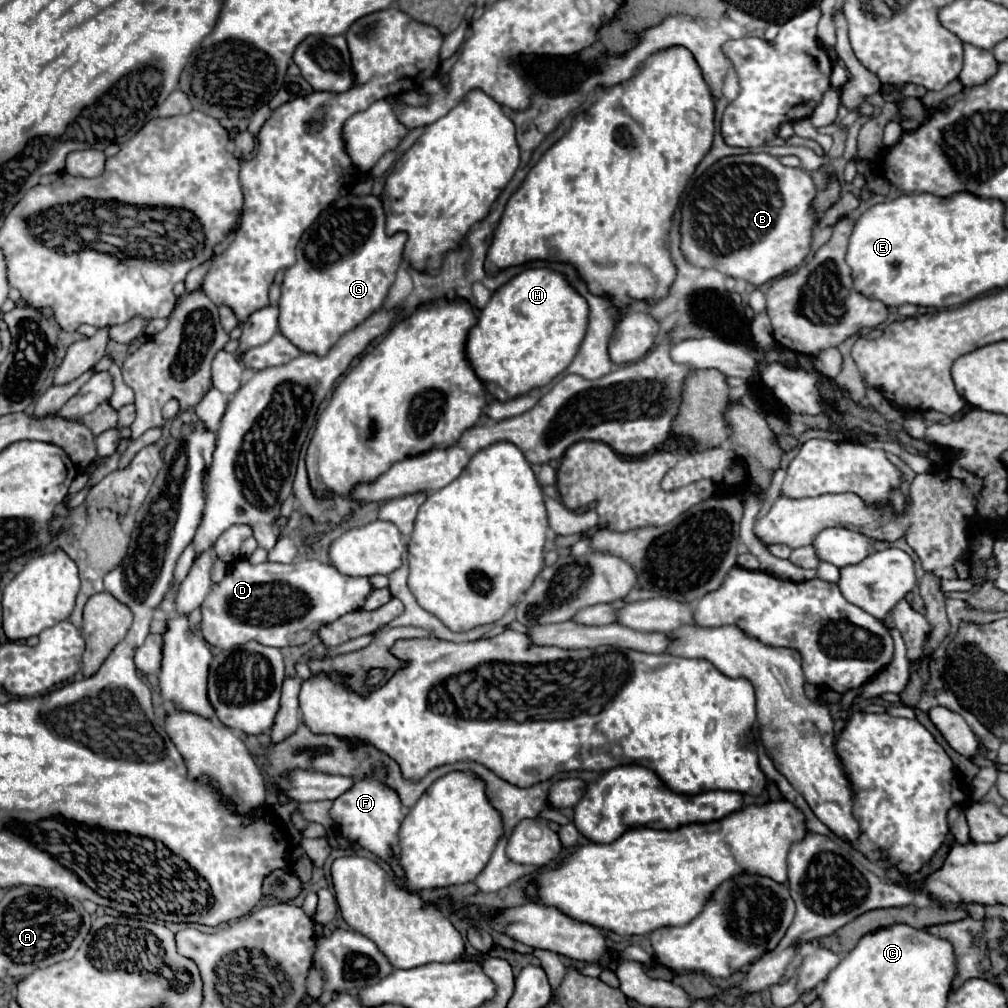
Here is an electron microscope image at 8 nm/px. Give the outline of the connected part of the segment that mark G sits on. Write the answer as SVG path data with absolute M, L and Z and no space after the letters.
M342 195L302 235L296 265L286 269L280 297L280 333L304 353L326 353L342 333L380 309L396 279L406 233L386 235L386 213L378 195Z

